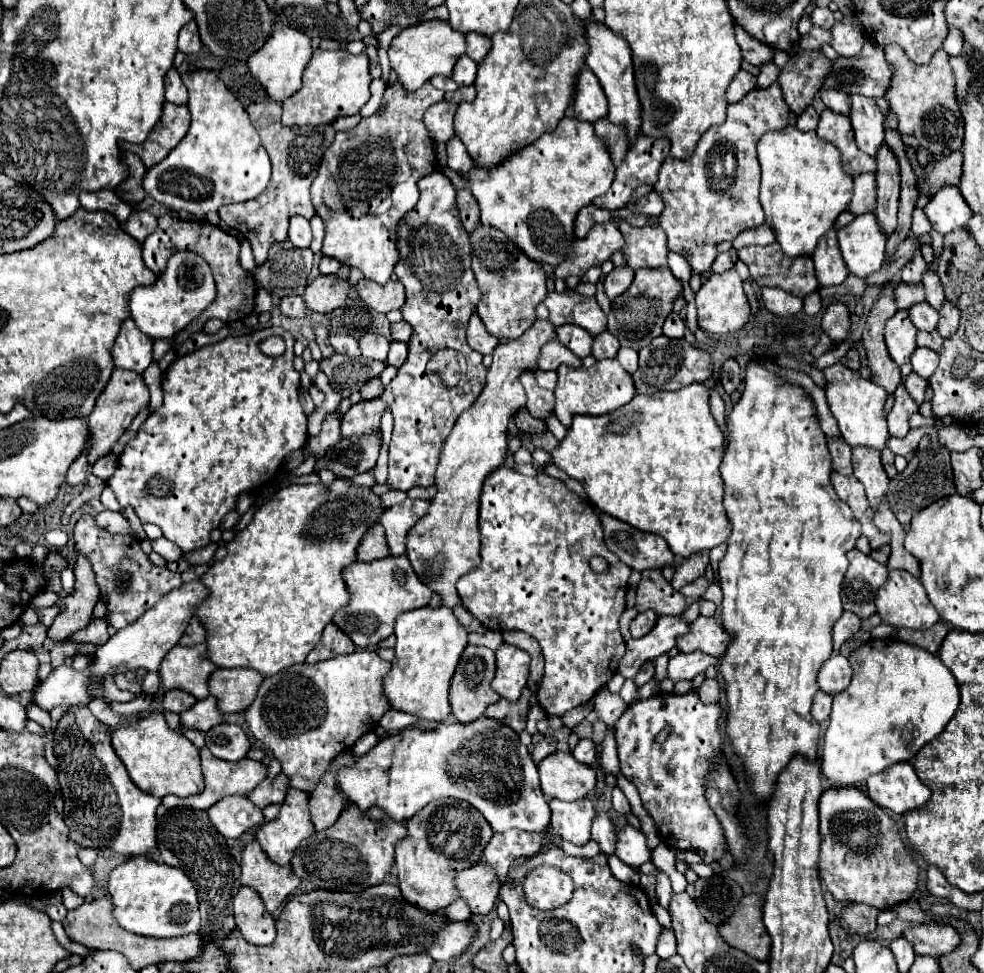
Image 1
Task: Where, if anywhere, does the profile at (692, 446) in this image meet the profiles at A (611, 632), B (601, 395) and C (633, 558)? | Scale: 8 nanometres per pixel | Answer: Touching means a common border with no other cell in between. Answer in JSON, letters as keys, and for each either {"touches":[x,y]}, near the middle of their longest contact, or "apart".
{"A":{"touches":[592,504]},"B":{"touches":[601,413]},"C":{"touches":[642,531]}}

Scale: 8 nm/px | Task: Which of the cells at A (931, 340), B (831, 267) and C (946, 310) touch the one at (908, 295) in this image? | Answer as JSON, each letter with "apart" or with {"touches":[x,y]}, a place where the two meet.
{"A":"apart","B":"apart","C":"apart"}

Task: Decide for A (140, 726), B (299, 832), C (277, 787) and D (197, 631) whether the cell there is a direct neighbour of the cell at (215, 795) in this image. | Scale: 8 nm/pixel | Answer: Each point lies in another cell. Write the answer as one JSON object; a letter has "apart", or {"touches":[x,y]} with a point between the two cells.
{"A":{"touches":[202,777]},"B":"apart","C":{"touches":[256,786]},"D":"apart"}

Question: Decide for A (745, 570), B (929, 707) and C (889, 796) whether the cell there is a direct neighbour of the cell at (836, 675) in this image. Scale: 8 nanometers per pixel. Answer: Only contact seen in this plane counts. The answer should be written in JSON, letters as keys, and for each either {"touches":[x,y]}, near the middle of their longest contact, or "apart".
{"A":{"touches":[819,669]},"B":{"touches":[850,678]},"C":"apart"}

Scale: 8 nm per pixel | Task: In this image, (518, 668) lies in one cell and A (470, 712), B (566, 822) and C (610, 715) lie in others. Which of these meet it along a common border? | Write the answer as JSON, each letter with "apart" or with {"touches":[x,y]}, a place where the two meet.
{"A":{"touches":[494,676]},"B":"apart","C":"apart"}

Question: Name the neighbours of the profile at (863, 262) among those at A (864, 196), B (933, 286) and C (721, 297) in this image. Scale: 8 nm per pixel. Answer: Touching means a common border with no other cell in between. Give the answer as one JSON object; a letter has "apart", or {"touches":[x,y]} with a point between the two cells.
{"A":{"touches":[864,213]},"B":"apart","C":"apart"}

